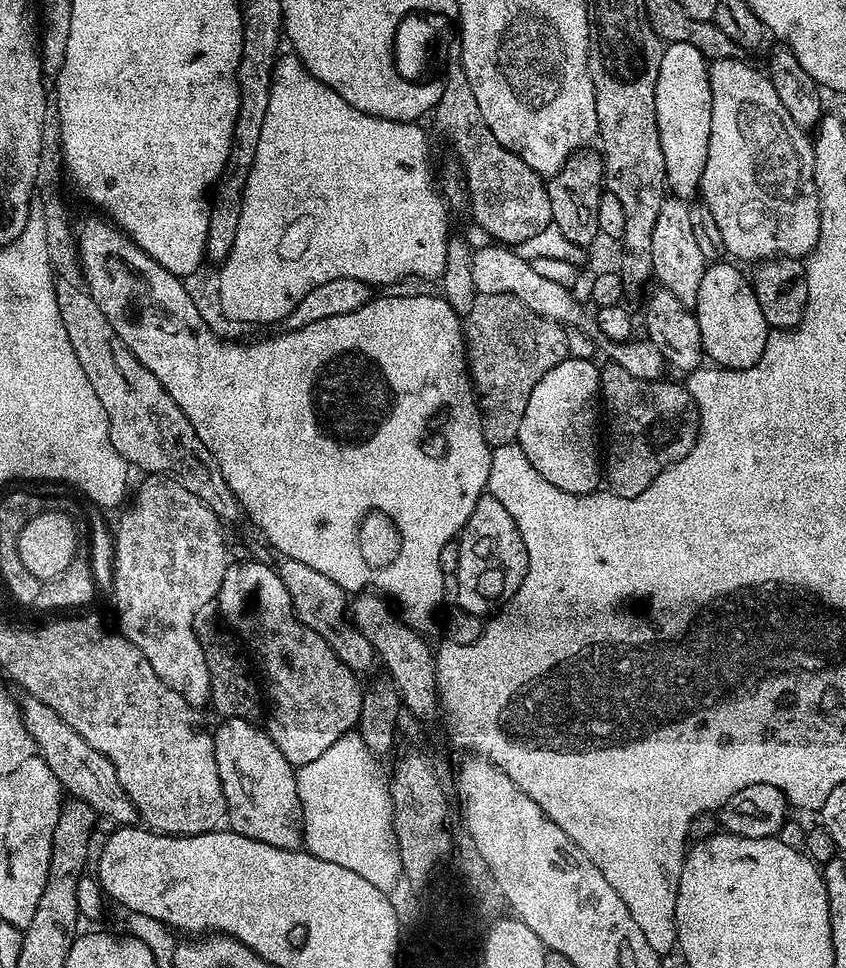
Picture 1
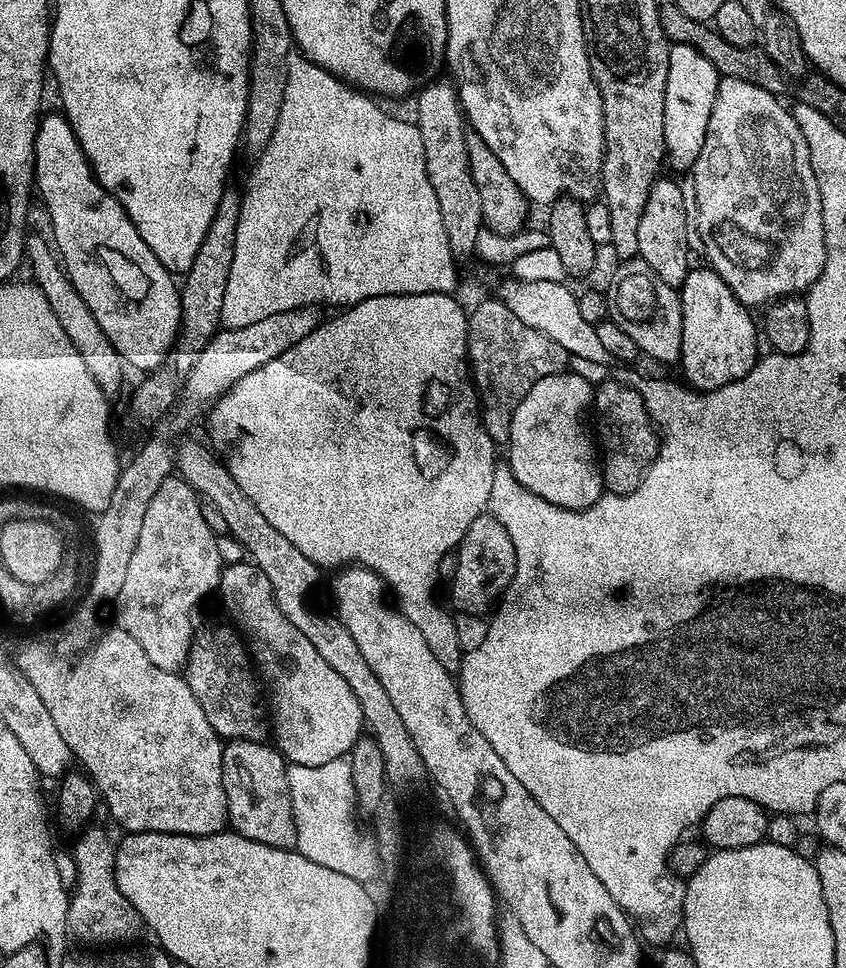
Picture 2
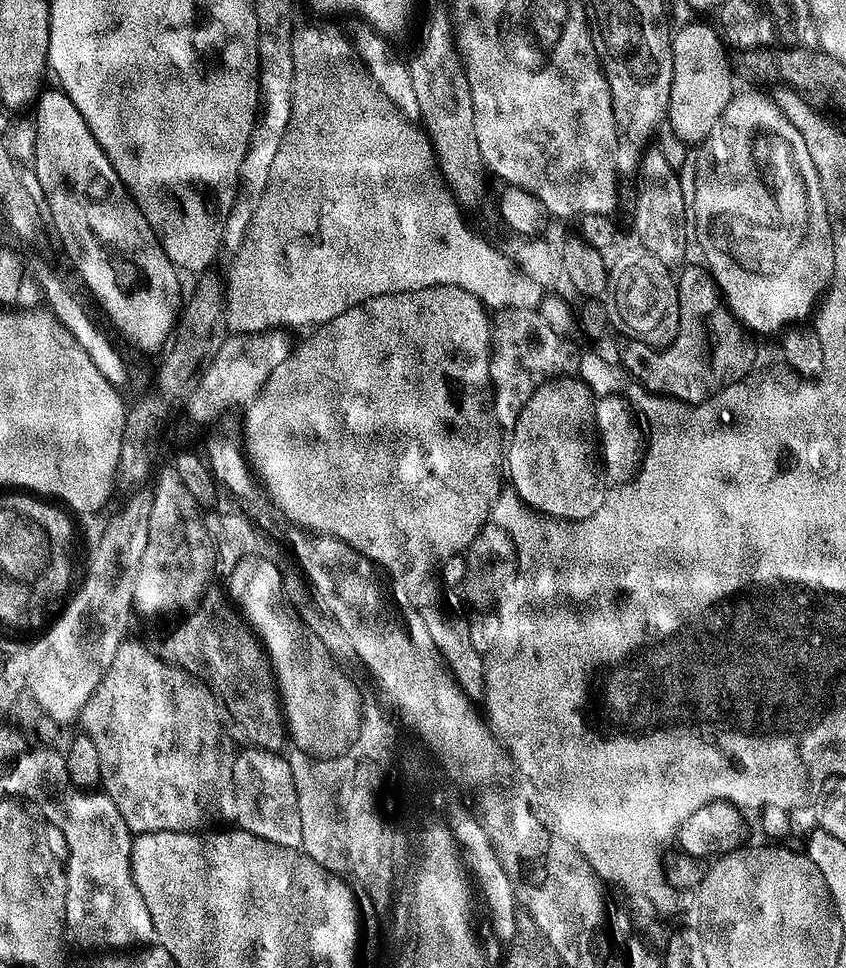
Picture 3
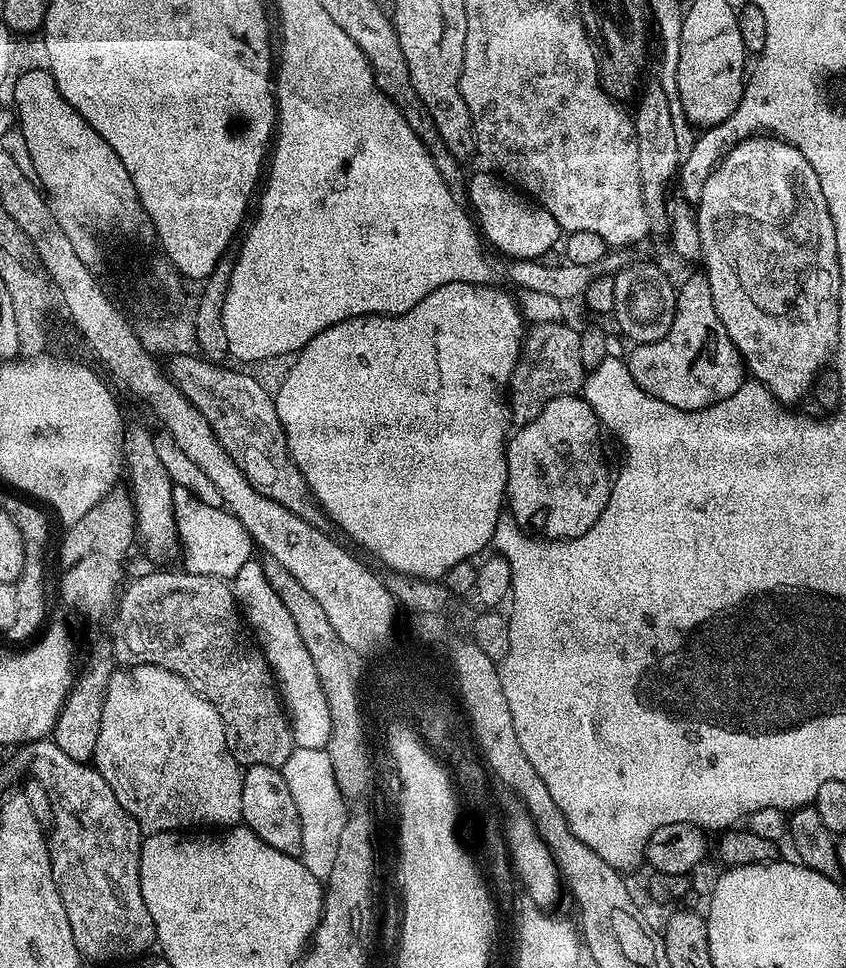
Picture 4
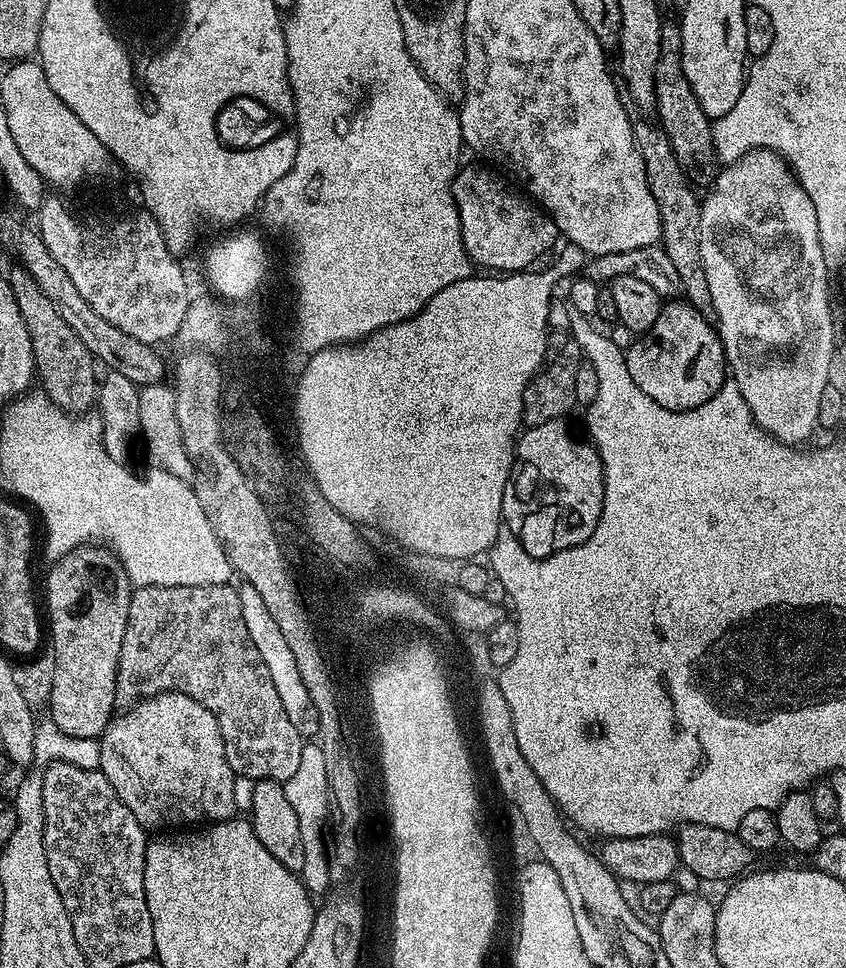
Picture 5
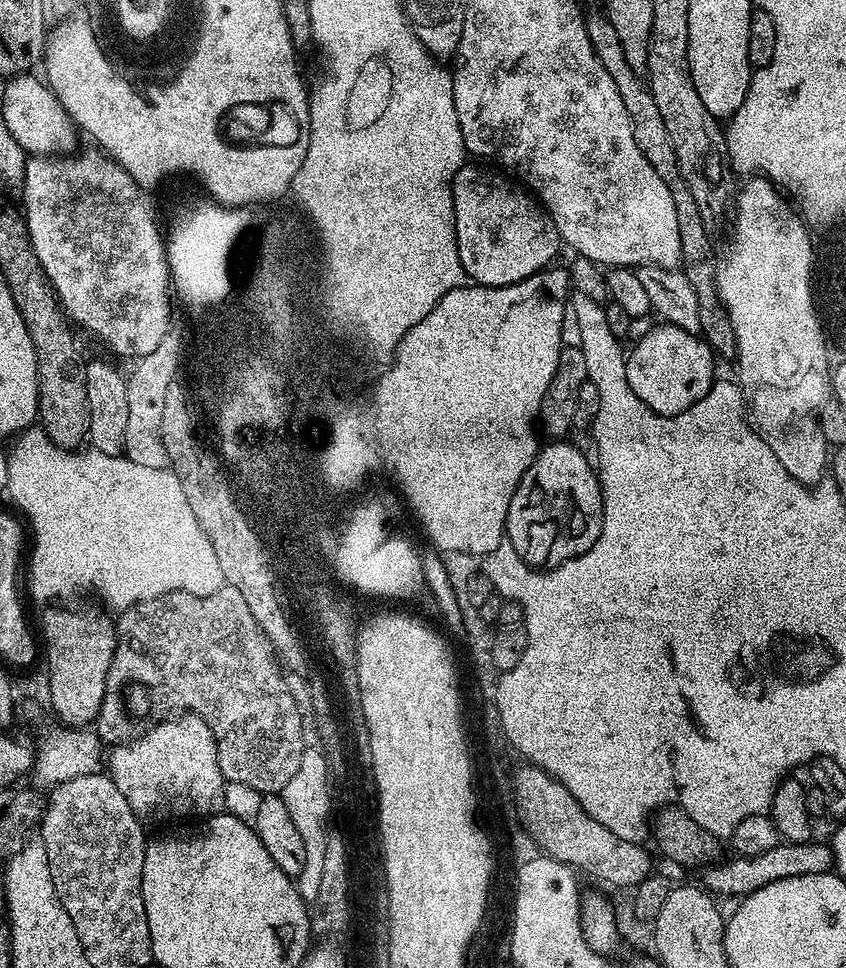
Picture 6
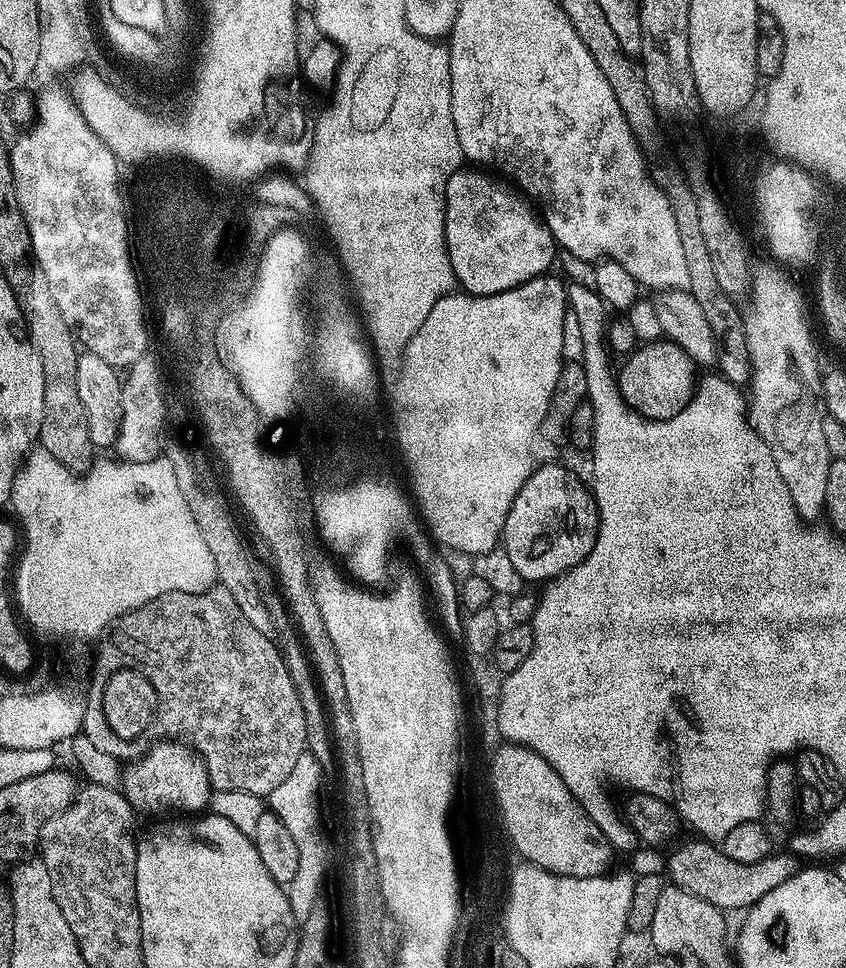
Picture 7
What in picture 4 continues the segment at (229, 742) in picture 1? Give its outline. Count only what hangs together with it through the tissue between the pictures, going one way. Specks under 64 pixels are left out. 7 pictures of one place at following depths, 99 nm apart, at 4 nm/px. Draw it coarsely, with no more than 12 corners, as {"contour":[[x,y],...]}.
{"contour":[[243,769],[242,821],[299,858],[302,818],[283,771]]}

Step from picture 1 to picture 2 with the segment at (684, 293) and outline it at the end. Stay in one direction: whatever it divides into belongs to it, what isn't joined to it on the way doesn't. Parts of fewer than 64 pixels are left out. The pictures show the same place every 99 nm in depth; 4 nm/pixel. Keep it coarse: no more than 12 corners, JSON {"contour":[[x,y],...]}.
{"contour":[[652,183],[638,256],[674,289],[690,270],[690,204]]}

